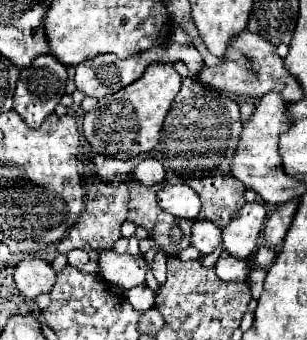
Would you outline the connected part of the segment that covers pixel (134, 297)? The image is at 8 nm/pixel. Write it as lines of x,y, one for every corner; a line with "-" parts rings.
141,285
141,287
133,287
127,291
127,301
141,313
149,311
153,307
153,301
155,301
155,293
147,287
147,285

